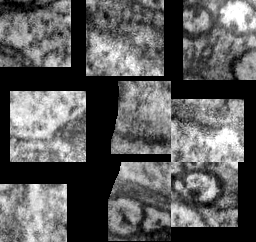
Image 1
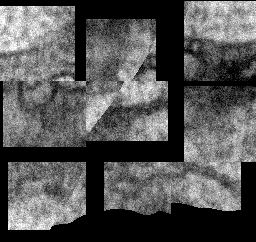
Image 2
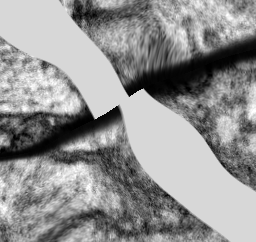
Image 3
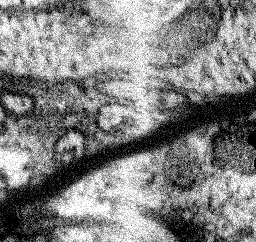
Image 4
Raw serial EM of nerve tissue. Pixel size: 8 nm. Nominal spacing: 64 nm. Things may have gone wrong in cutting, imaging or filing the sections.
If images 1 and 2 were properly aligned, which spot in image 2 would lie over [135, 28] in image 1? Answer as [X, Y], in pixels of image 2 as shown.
[111, 130]

